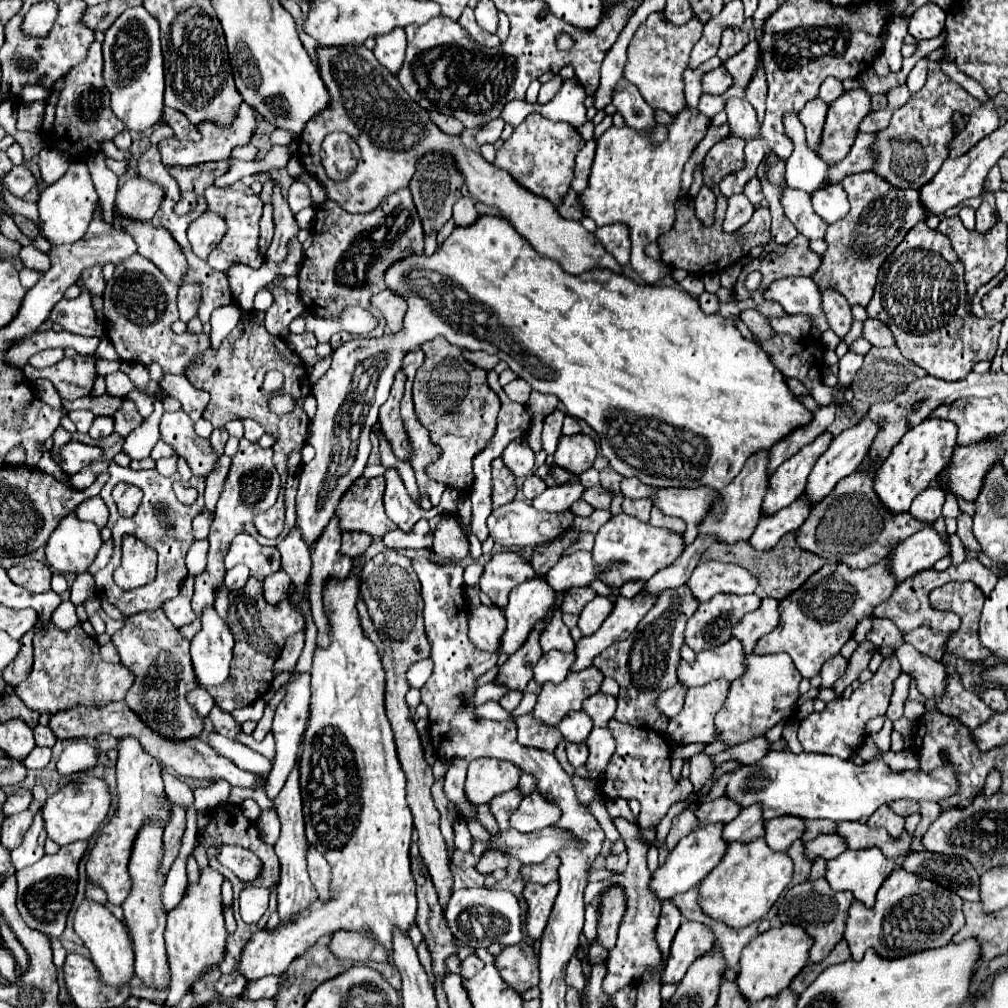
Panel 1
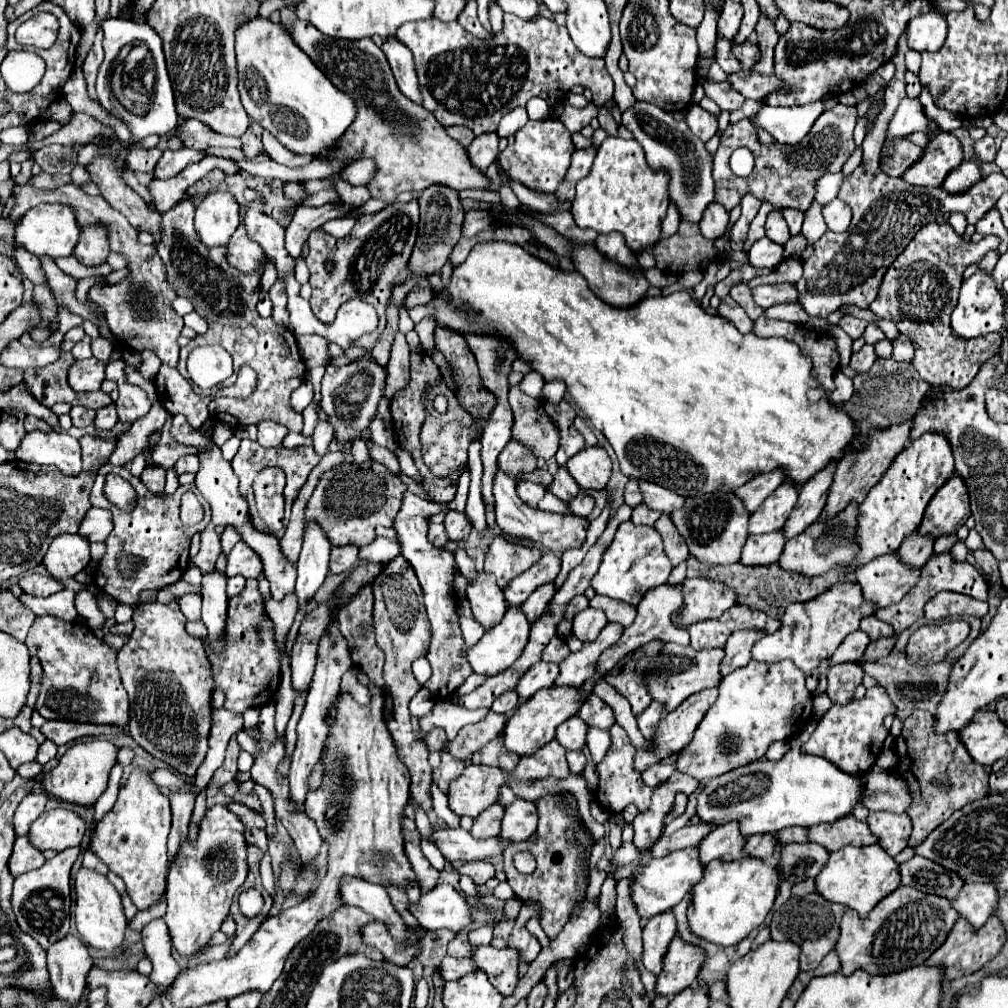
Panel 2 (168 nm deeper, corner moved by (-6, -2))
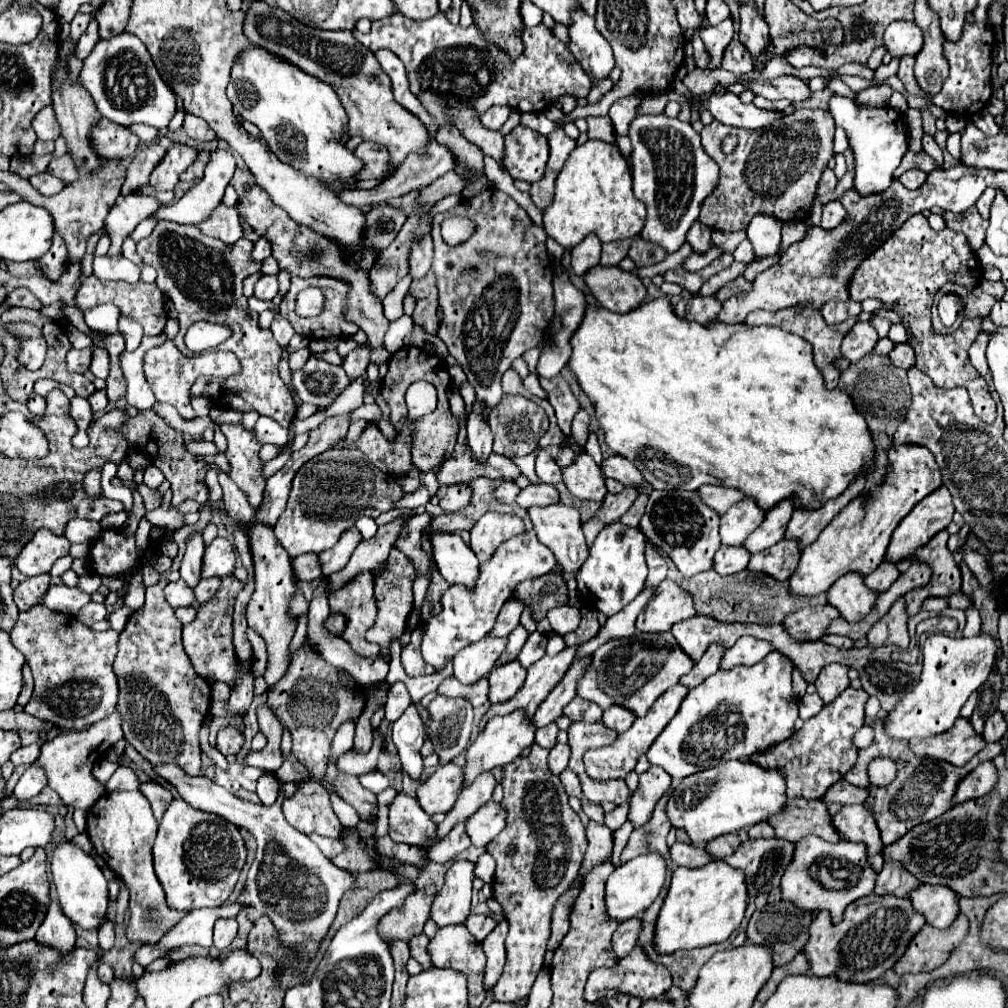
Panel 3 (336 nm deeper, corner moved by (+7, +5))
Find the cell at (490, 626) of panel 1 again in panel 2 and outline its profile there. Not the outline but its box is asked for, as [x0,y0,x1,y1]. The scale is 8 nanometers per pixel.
[467,572,507,630]

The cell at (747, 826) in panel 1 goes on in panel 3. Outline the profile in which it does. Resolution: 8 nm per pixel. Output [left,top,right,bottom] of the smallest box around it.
[670,841,712,867]

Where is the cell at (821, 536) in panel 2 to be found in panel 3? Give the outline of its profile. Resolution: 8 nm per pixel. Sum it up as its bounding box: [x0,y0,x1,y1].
[748,537,802,581]

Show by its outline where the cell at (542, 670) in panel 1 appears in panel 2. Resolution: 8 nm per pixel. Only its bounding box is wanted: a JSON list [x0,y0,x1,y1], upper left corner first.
[515,662,559,698]

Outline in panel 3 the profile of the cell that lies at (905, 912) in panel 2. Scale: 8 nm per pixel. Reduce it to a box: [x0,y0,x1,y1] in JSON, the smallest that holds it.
[806,895,926,983]

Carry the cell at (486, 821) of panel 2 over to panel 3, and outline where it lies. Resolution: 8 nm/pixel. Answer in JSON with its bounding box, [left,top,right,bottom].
[428,821,470,863]

